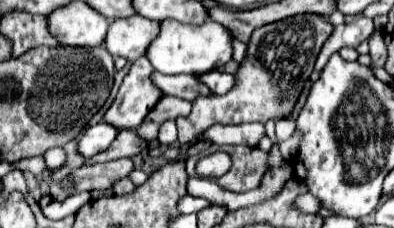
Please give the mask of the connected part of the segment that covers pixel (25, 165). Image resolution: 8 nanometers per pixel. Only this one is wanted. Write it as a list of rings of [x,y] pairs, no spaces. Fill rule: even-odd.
[[[42,155],[32,157],[32,159],[22,159],[22,161],[16,163],[16,167],[22,169],[22,171],[28,171],[32,175],[40,175],[40,173],[46,171],[46,163],[44,163],[44,157]]]

